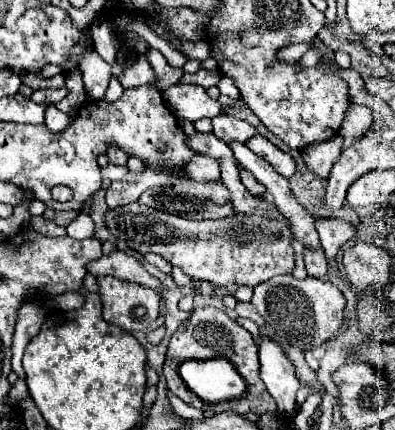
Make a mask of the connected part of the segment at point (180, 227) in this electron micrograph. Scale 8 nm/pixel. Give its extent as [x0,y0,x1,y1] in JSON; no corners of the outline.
[103,202,295,286]

